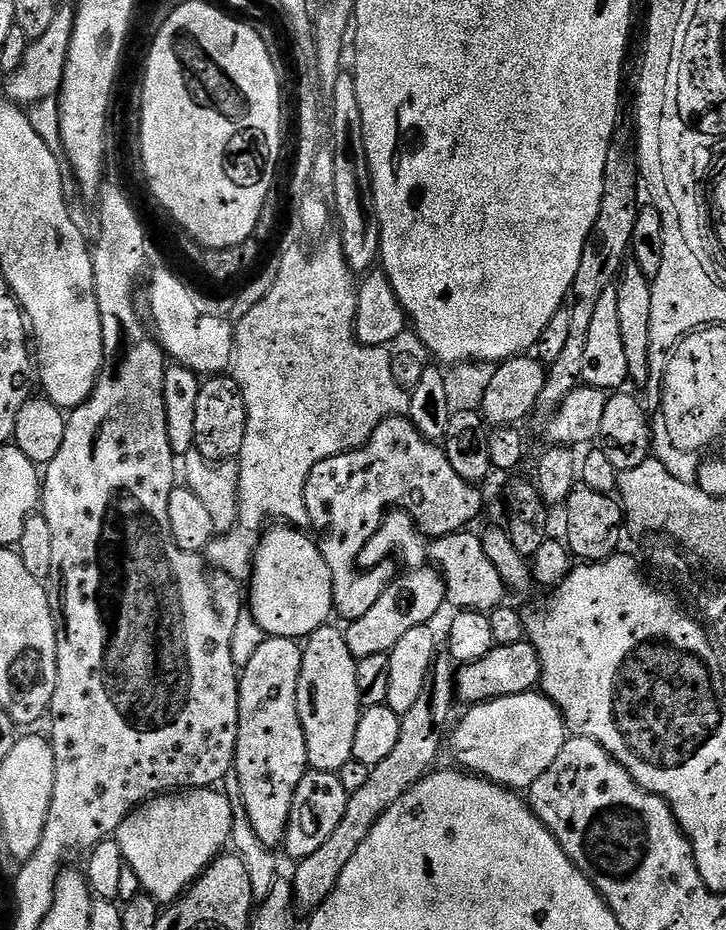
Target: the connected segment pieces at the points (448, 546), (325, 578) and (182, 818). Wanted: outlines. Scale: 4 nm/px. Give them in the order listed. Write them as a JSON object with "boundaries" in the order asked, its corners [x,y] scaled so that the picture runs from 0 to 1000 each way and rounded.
{"boundaries":[[[[541,548],[530,555],[526,566],[504,583],[493,605],[501,613],[518,611],[530,600],[544,599],[544,594],[551,594],[550,601],[556,601],[563,612],[585,610],[591,605],[591,594],[596,602],[594,605],[612,620],[612,628],[617,631],[616,648],[624,649],[624,655],[671,660],[696,648],[697,633],[691,622],[686,613],[680,613],[680,604],[669,600],[665,580],[660,575],[654,576],[650,570],[602,576],[591,584],[584,573],[573,567],[563,551]]],[[[380,561],[360,576],[358,585],[353,588],[353,603],[347,606],[344,631],[344,660],[355,669],[355,673],[361,673],[365,685],[387,684],[417,689],[433,677],[448,674],[456,668],[452,666],[459,666],[460,630],[455,626],[449,600],[444,600],[441,586],[434,580],[423,571],[406,566]]],[[[296,846],[255,847],[222,854],[182,870],[182,874],[165,885],[157,902],[165,906],[172,930],[190,940],[194,956],[211,963],[216,972],[230,974],[247,968],[292,930],[292,926],[315,911],[320,902],[320,868],[307,851]]]]}

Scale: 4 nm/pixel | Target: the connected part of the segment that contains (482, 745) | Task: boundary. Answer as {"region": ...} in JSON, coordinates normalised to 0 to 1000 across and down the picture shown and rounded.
{"region":[[[734,742],[719,746],[702,746],[691,751],[671,753],[663,757],[649,758],[639,771],[627,775],[620,787],[620,809],[628,812],[635,827],[643,828],[649,833],[663,835],[689,844],[690,847],[707,849],[726,849],[752,828],[758,828],[758,819],[769,815],[769,806],[774,806],[777,797],[785,788],[777,776],[777,769],[771,760],[748,743]]]}

